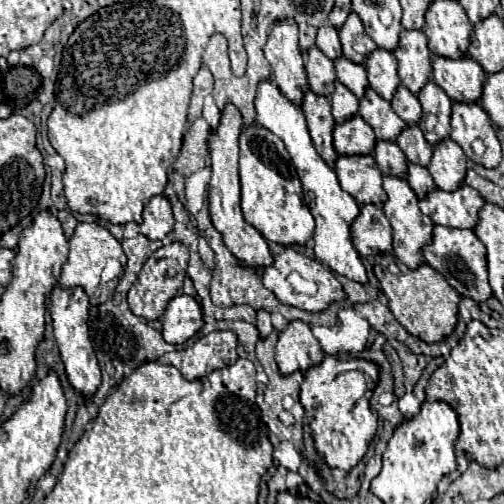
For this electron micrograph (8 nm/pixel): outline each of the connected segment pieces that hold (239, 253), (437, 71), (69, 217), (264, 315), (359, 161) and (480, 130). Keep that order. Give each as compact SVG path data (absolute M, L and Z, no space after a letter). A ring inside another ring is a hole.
M225 104L221 110L219 126L211 130L211 136L207 140L209 152L211 152L211 182L209 182L209 212L213 226L221 232L225 246L241 260L241 264L249 266L269 266L273 262L269 246L261 232L245 222L241 212L241 192L239 192L239 134L241 134L241 112L233 104Z
M433 56L433 78L435 84L445 90L453 100L479 100L485 82L485 70L471 58L463 56L457 60L445 56Z
M59 210L59 212L57 212L57 218L61 220L61 224L63 224L63 232L65 232L65 236L69 238L69 236L73 234L75 226L77 226L75 216L73 216L69 210Z
M257 310L257 330L261 334L261 338L265 338L267 334L273 332L273 326L271 326L271 314L267 310Z
M371 154L363 156L339 156L335 160L335 172L339 184L349 192L359 204L377 204L385 202L385 190L381 180L381 170Z
M453 102L451 140L455 140L471 160L485 168L495 168L501 162L501 144L495 136L495 126L477 102ZM475 138L481 138L487 146L483 156L473 154L471 150L471 142Z

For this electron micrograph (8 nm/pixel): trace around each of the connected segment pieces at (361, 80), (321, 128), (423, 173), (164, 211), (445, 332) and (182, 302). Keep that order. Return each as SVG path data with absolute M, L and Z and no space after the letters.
M339 56L335 60L335 72L337 72L337 80L341 84L345 84L357 98L361 98L361 92L365 92L367 88L367 72L363 64L351 62L345 56Z
M307 90L303 96L303 114L307 118L307 128L313 138L315 150L321 154L321 158L333 166L333 160L337 158L337 152L333 148L333 116L331 116L331 104L325 96L315 94L313 90Z
M413 162L407 164L407 182L419 198L425 196L425 192L431 192L435 188L435 182L429 176L429 170L425 166L419 166L419 164L413 164Z
M153 196L143 210L141 234L149 240L163 240L173 230L171 204L165 196Z
M379 254L375 256L377 264L373 266L373 272L381 284L383 294L389 300L389 308L397 322L405 326L405 330L425 342L437 342L449 336L457 324L457 304L459 294L449 286L445 276L441 276L435 268L421 262L419 268L411 270L403 262L399 262L391 254Z
M177 294L167 304L167 310L161 318L163 324L163 338L169 344L185 344L189 338L193 338L201 326L203 326L203 312L201 306L193 296Z

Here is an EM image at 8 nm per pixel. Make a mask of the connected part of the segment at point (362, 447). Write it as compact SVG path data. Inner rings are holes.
M325 354L321 364L313 366L305 372L305 380L301 384L301 394L299 394L301 404L305 408L305 416L311 420L315 448L319 454L323 454L325 462L331 468L349 472L365 456L365 452L377 432L377 418L371 412L371 396L373 396L373 390L377 384L379 384L379 366L371 360L361 360L361 358L341 360L337 356Z

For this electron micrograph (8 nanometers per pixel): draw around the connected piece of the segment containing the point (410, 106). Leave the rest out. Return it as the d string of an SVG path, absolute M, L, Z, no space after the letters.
M399 84L393 100L393 110L401 116L401 120L405 120L405 124L417 124L421 118L421 104L417 100L417 96L405 88L403 84Z

